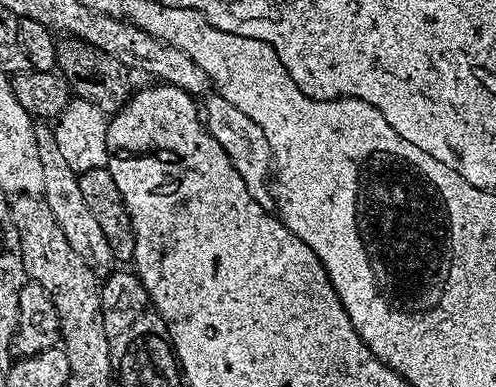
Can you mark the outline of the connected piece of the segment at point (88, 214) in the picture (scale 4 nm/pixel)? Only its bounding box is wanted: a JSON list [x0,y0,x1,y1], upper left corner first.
[34,123,116,271]

